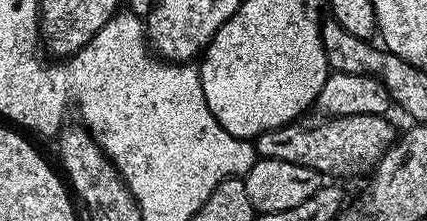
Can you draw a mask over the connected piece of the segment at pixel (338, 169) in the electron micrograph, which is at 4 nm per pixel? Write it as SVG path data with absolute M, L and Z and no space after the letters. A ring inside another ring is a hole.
M347 114L344 118L328 117L327 122L316 126L292 124L273 128L254 139L256 155L259 158L289 160L289 164L301 164L317 171L320 176L347 174L362 166L374 167L388 148L394 144L397 129L390 117L382 114Z

